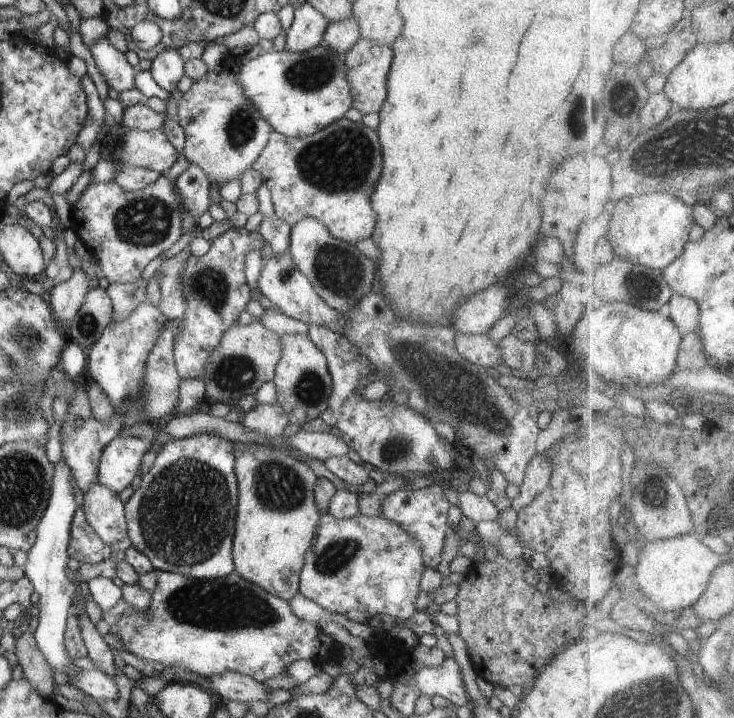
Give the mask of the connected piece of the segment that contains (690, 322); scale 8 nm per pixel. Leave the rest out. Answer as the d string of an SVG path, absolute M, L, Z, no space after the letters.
M676 293L666 306L668 316L677 322L683 336L699 333L702 309L696 299L685 294Z

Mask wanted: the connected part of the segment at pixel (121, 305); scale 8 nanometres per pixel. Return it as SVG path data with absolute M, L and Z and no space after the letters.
M141 278L133 283L110 283L106 292L113 304L112 318L122 321L146 300L147 283Z

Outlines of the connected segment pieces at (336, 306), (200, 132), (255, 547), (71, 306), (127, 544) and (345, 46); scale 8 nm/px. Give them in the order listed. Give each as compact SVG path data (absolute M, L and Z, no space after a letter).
M303 218L291 228L288 252L296 268L310 280L316 294L341 315L347 315L354 310L360 299L366 293L372 292L376 262L360 253L354 243L334 238L326 226L313 218Z
M230 54L218 74L207 74L193 83L178 102L177 122L185 134L181 151L192 165L199 166L217 190L225 182L238 180L254 162L274 131L262 115L244 96L243 88L235 81L235 74L243 64Z
M266 448L238 453L233 469L239 492L232 549L235 571L289 604L299 593L299 574L322 515L313 491L318 477L305 463Z
M84 269L74 270L70 278L53 286L50 306L54 316L66 326L78 309L85 303L88 291L88 276Z
M97 480L83 494L85 517L94 532L107 544L112 552L125 552L132 546L125 508L119 494L100 484Z
M352 14L343 21L330 23L324 31L322 44L337 55L343 56L360 38L359 24L357 18Z

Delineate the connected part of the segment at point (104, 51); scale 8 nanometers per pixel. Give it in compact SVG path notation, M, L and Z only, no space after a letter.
M105 37L94 44L90 52L110 90L122 92L137 88L135 78L138 68L131 66L126 61L125 54L109 44L108 38Z

